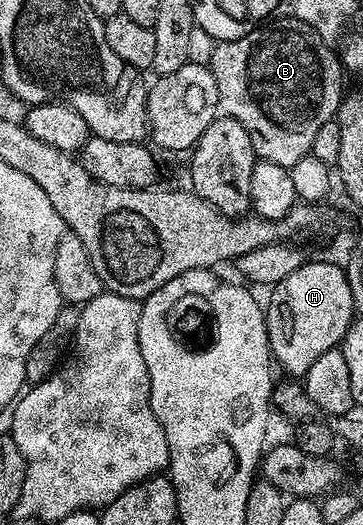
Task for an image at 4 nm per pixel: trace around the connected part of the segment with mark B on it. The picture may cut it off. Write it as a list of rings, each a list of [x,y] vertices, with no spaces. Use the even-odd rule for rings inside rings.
[[[276,18],[243,37],[218,42],[207,65],[213,70],[215,85],[219,85],[220,110],[247,129],[254,156],[275,165],[291,168],[295,161],[299,161],[299,157],[310,154],[315,133],[319,133],[321,126],[335,118],[337,106],[343,98],[340,59],[333,48],[317,36],[315,29],[311,29],[311,25],[298,19]]]

